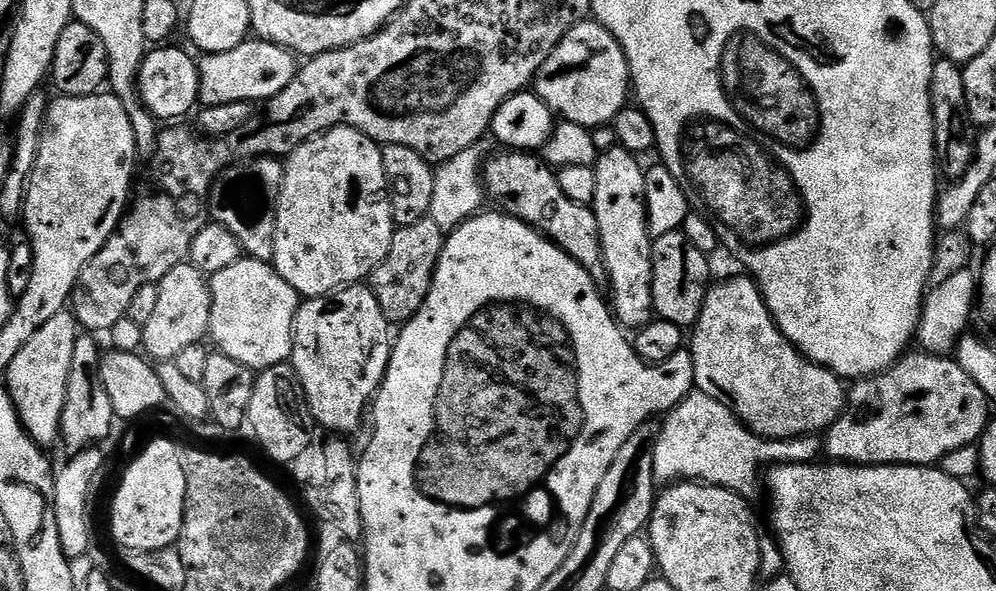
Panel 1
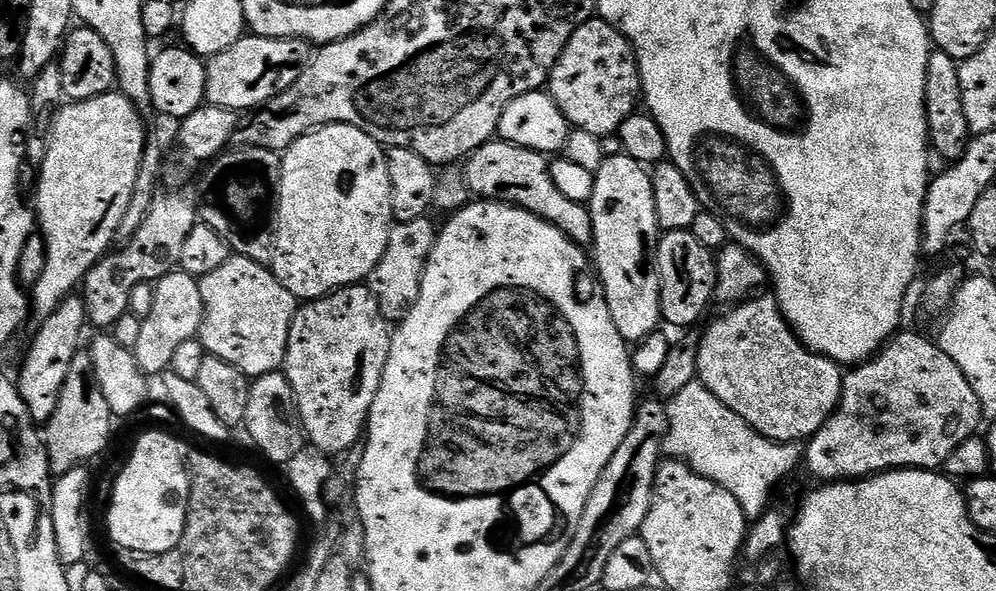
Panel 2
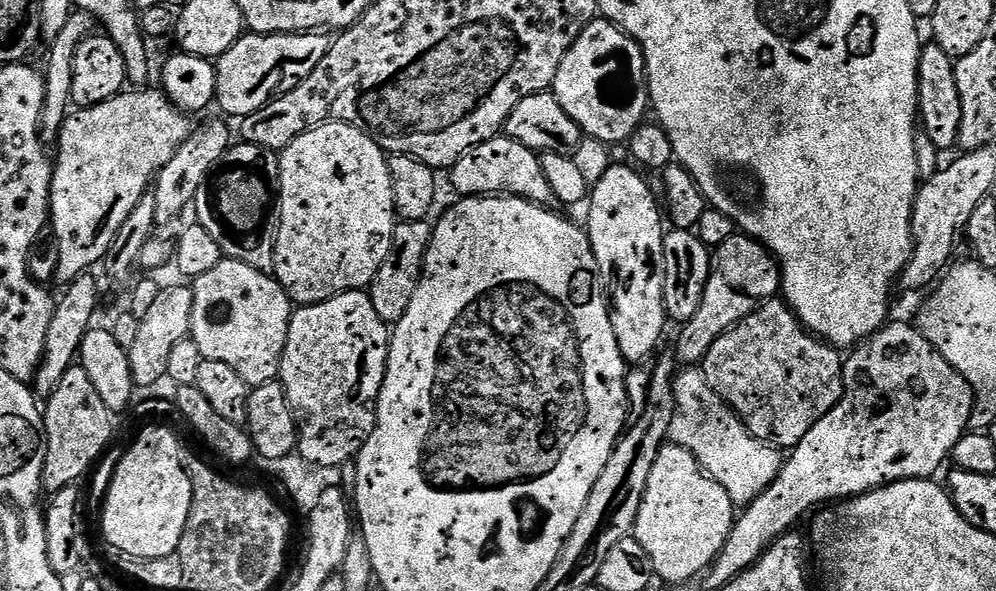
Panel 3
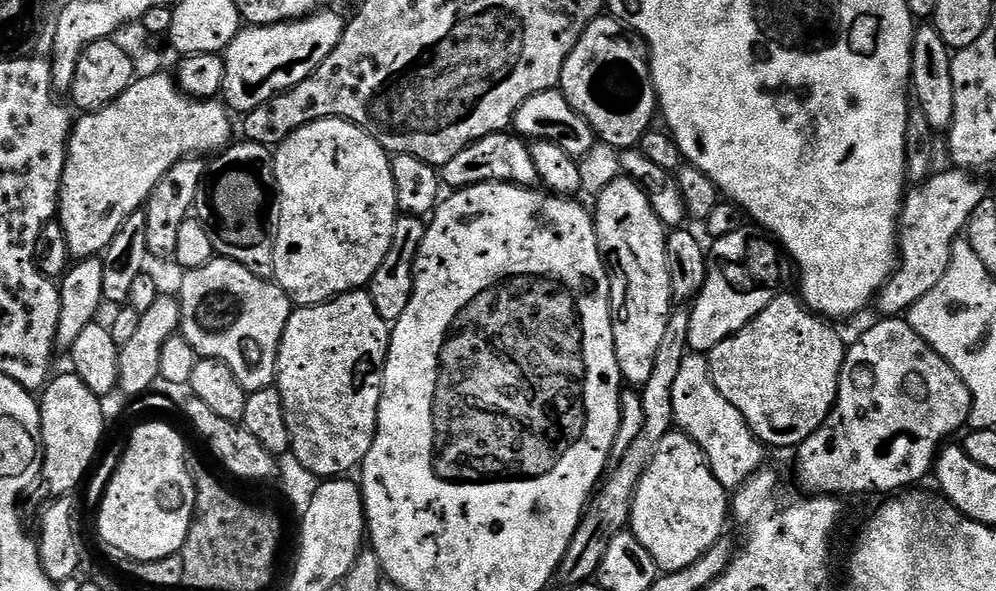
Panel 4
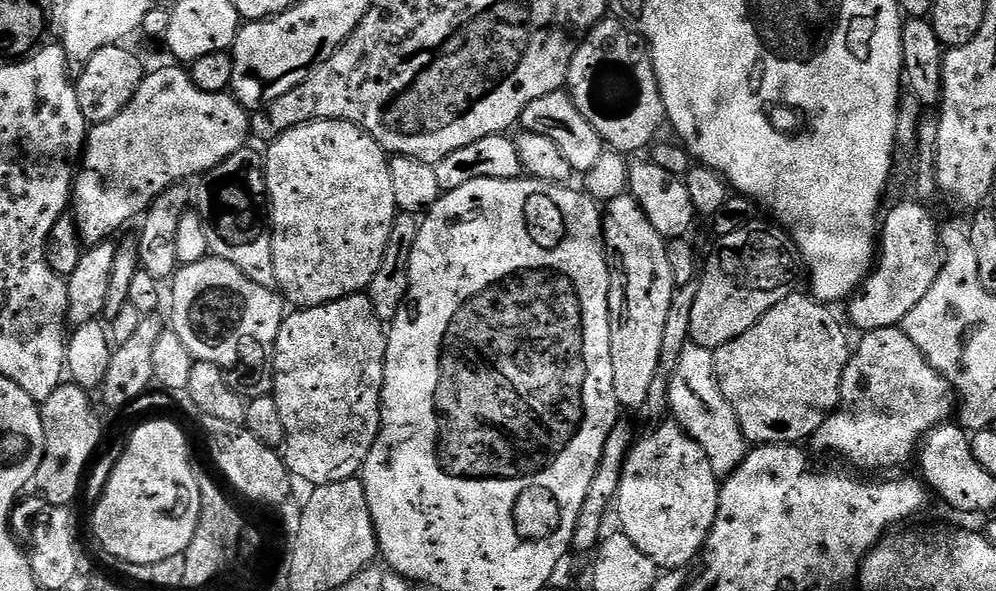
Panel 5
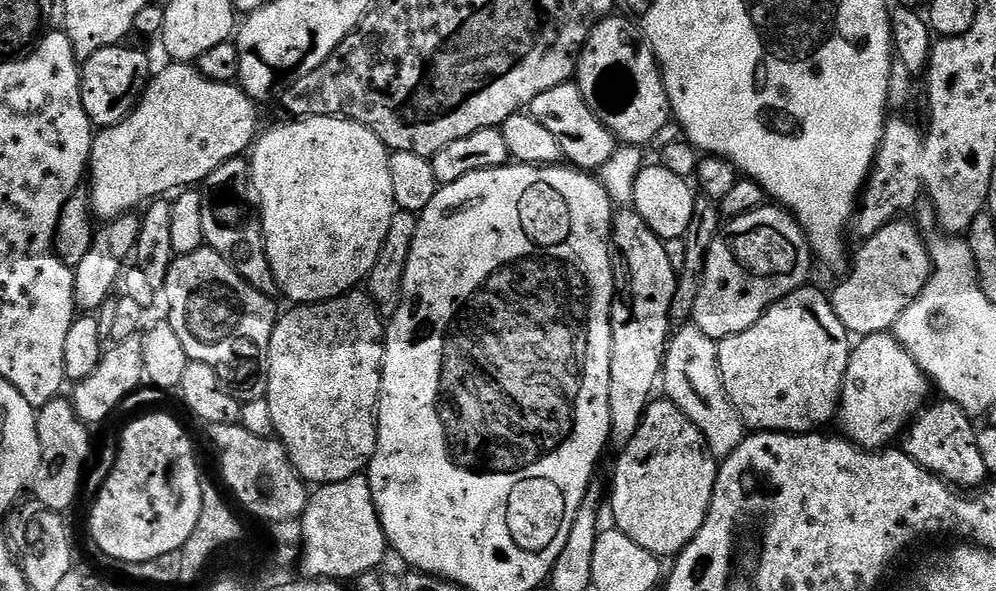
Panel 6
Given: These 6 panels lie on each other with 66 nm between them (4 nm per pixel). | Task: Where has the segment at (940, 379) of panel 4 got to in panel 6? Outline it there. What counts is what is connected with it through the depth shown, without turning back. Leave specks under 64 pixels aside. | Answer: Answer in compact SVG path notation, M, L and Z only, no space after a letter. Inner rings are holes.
M879 332L873 336L863 337L853 347L852 357L848 360L844 375L844 391L840 393L838 421L840 420L841 426L844 427L843 435L860 448L887 449L891 445L888 443L896 435L899 437L909 427L913 417L929 403L928 388L930 389L928 375L920 369L918 362L914 362L912 355L898 343L895 335Z

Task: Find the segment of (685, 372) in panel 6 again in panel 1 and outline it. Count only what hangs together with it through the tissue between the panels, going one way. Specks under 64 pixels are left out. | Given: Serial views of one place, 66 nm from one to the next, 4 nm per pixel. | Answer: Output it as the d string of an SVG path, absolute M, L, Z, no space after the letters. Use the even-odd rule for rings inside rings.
M694 390L659 425L652 446L652 475L663 482L699 482L752 498L762 473L777 464L811 464L821 455L819 435L765 440L750 431L722 402Z

